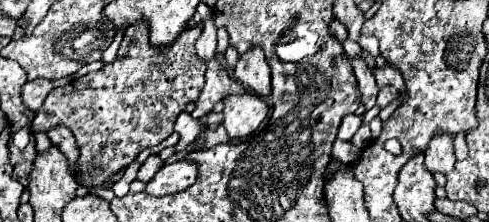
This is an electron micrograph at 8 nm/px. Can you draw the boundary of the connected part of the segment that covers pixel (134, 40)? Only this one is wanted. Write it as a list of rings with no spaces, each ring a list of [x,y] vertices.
[[[135,22],[127,28],[113,64],[51,90],[43,106],[35,112],[31,130],[47,132],[57,124],[71,128],[79,146],[79,170],[75,172],[79,186],[87,186],[91,194],[107,202],[113,200],[111,176],[129,166],[141,150],[157,146],[173,134],[177,116],[189,102],[197,100],[205,84],[207,62],[195,52],[199,34],[201,28],[195,26],[183,30],[171,46],[155,48],[149,42],[147,22]]]

